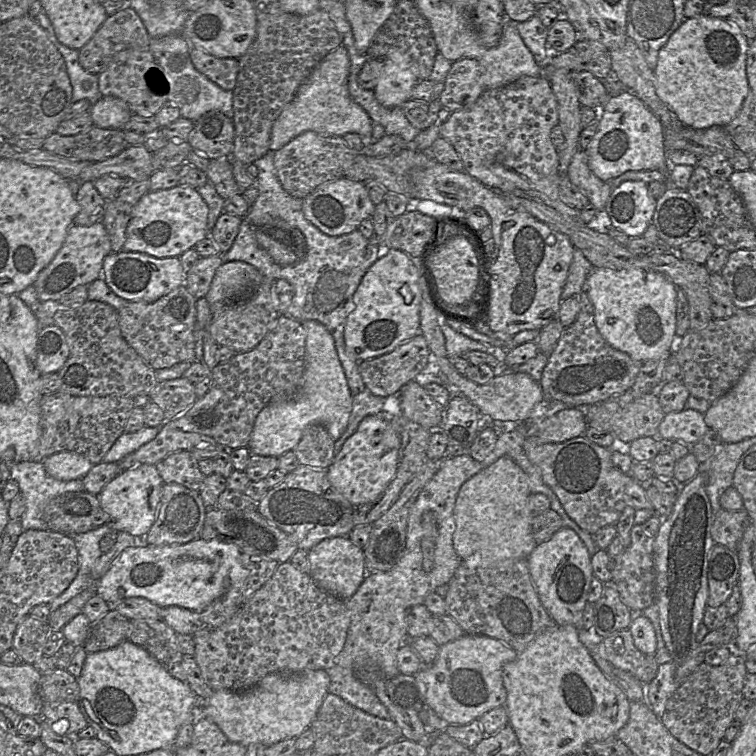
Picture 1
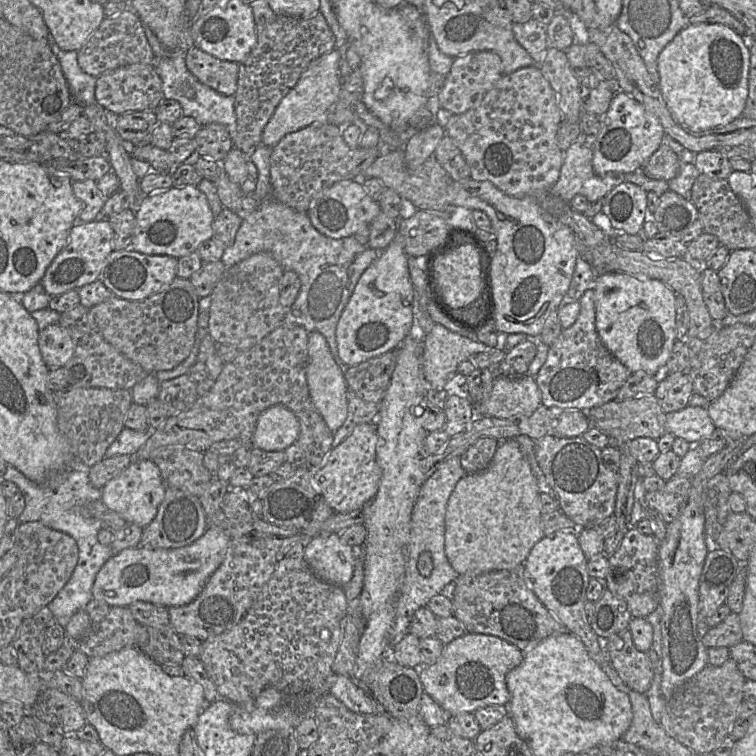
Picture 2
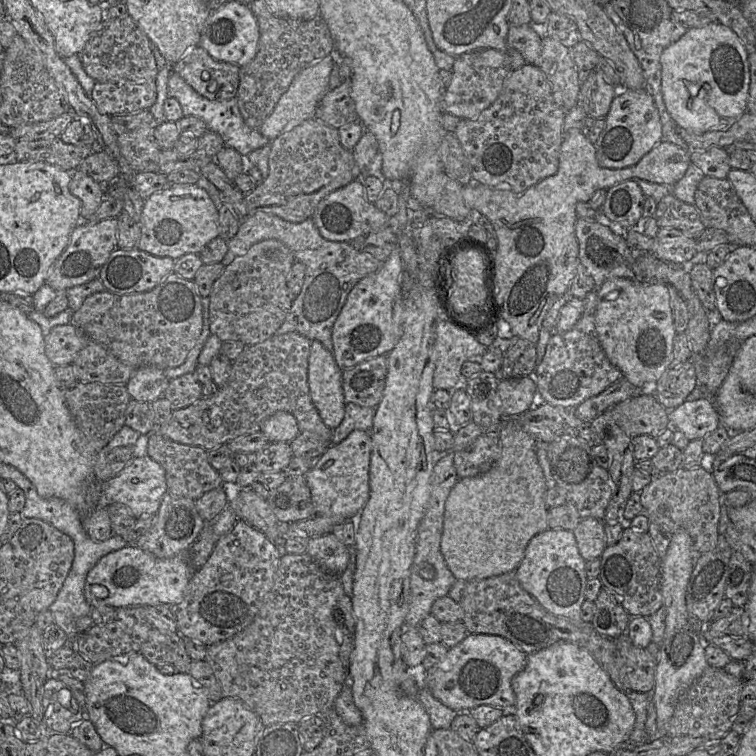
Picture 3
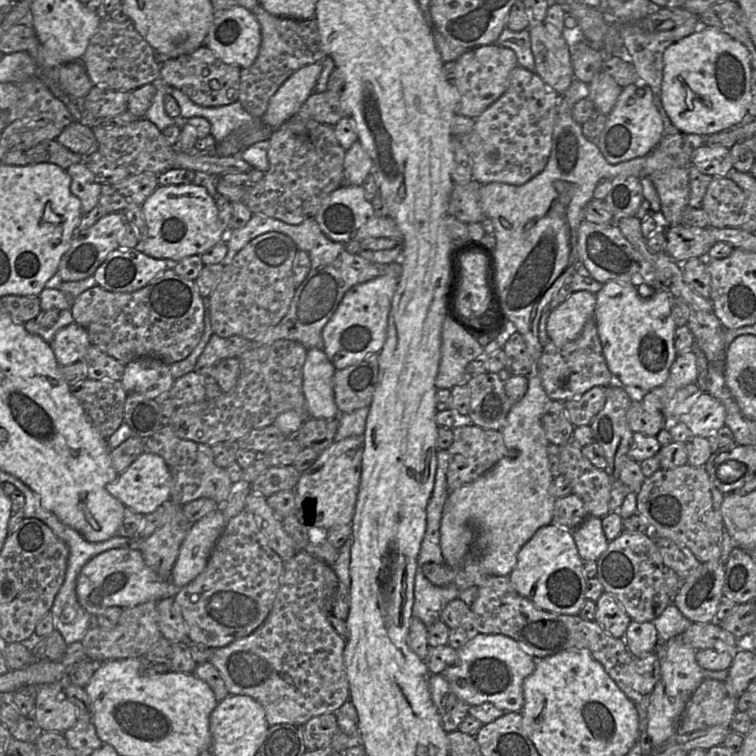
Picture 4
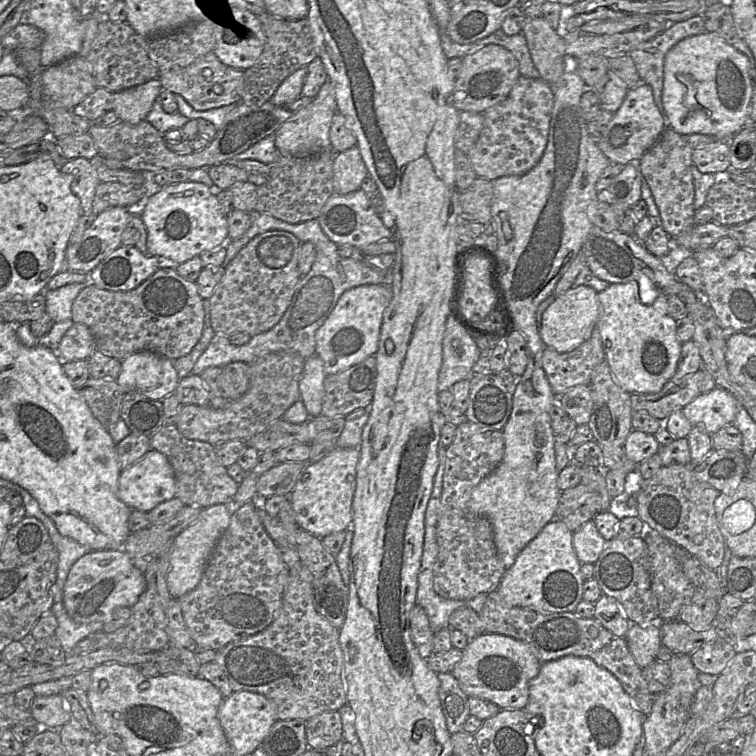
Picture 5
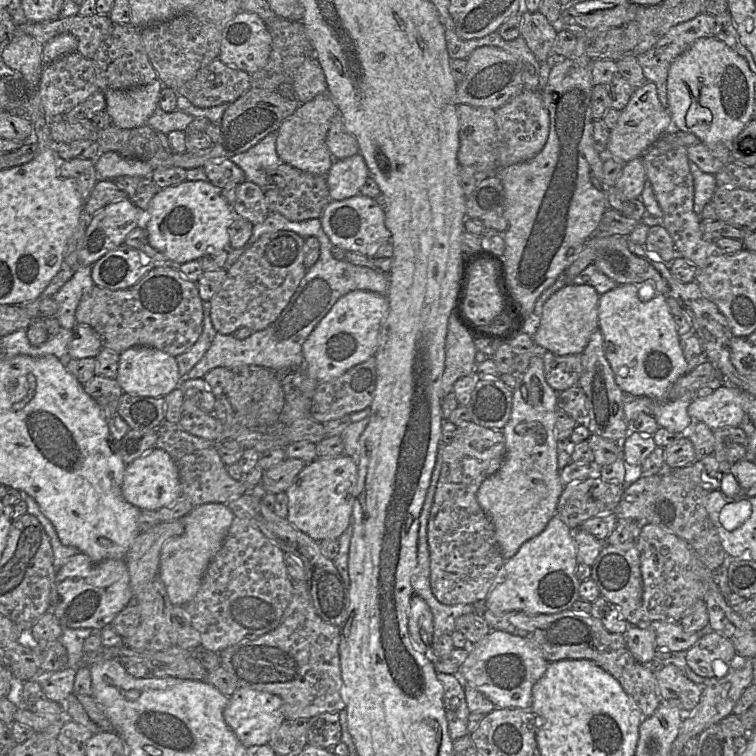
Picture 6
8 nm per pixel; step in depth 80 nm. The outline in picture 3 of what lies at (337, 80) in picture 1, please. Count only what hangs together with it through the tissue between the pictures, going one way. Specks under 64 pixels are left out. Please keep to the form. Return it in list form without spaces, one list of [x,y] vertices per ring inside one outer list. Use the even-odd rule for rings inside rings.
[[[328,55],[302,69],[294,77],[288,90],[280,97],[272,113],[263,122],[260,133],[272,141],[305,120],[315,118],[318,104],[329,90],[329,77],[333,66],[333,59]]]

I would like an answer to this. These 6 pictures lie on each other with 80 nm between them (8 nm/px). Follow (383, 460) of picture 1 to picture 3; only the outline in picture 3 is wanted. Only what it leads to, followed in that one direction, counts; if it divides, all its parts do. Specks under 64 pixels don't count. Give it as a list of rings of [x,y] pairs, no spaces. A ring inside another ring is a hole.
[[[355,429],[338,444],[332,444],[305,474],[311,493],[314,516],[352,518],[366,504],[369,493],[371,457],[370,431]]]

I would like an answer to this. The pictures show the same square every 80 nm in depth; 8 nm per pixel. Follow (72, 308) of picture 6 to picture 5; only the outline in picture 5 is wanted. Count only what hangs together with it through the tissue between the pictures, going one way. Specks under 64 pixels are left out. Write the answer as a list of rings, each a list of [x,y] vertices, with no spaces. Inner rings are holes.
[[[91,279],[86,282],[64,285],[55,290],[44,291],[46,313],[57,323],[72,319],[72,305],[79,293],[94,284]]]

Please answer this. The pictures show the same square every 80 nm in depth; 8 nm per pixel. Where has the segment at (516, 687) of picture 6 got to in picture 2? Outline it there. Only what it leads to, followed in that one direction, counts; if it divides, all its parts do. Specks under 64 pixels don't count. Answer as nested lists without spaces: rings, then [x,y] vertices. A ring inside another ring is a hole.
[[[466,633],[444,645],[441,656],[418,675],[424,689],[437,704],[452,715],[473,714],[489,705],[507,705],[510,693],[506,675],[521,664],[524,652],[493,635]]]

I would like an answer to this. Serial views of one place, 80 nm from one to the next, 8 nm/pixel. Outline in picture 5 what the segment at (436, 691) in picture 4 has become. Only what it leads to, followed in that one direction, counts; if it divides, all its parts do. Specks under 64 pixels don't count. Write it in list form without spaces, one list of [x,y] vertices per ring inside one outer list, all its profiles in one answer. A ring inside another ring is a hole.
[[[437,673],[440,682],[439,699],[446,726],[452,735],[463,730],[470,715],[468,697],[461,690],[458,681],[451,673]]]

